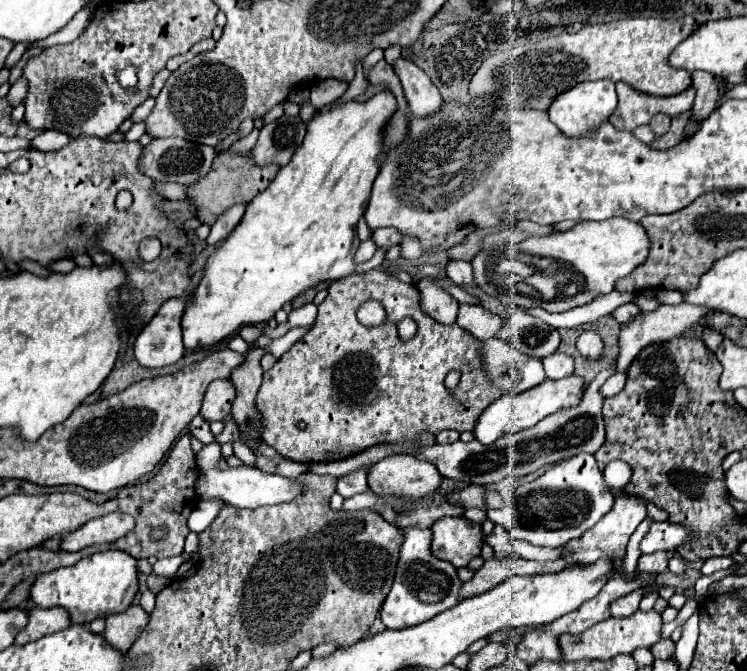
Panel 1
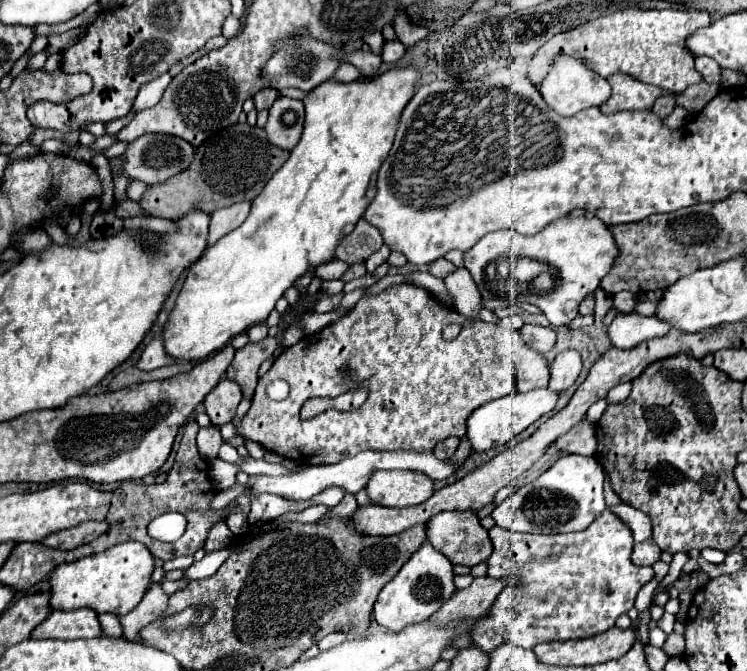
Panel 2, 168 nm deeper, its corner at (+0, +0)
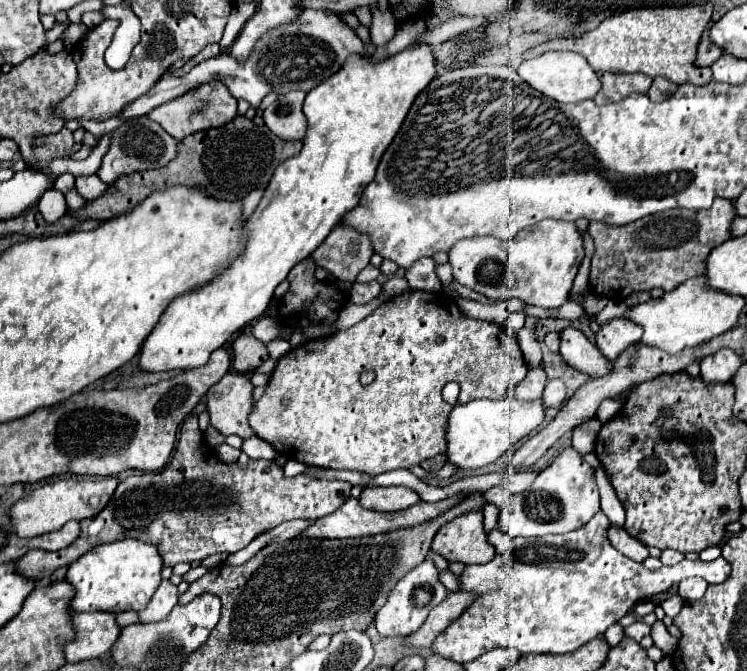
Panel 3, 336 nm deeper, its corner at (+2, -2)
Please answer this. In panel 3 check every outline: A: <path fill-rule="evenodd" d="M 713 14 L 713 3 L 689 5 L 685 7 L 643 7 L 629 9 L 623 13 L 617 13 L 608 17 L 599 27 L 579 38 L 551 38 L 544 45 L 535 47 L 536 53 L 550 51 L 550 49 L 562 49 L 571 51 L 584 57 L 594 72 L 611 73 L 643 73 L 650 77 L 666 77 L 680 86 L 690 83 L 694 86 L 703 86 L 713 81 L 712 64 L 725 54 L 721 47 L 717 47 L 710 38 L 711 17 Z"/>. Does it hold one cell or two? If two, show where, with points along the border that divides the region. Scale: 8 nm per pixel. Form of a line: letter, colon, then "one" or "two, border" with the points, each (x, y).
A: two, border (709, 24), (702, 31), (696, 49), (695, 61), (699, 65), (710, 66)

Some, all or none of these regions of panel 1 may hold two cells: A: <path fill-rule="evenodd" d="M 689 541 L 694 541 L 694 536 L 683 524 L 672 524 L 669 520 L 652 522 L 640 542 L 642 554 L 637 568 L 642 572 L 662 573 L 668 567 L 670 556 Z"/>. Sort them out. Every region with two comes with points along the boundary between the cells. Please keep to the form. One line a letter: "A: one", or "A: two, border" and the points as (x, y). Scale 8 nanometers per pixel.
A: two, border (672, 553), (665, 550), (655, 550), (642, 554)

